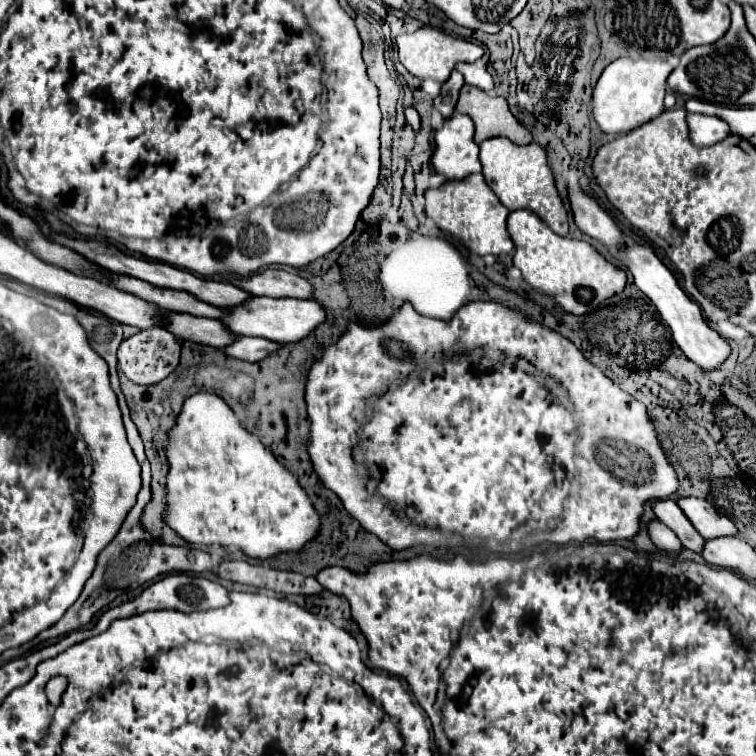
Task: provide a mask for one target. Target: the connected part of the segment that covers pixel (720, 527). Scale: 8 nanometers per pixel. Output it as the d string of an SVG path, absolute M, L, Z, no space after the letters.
M679 497L677 505L685 513L685 517L693 523L701 537L711 539L719 535L735 535L737 529L731 519L719 513L709 501L697 497Z

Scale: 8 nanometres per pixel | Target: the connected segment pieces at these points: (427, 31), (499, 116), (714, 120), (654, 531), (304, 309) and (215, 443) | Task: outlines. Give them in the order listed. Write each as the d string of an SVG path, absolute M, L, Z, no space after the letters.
M421 27L411 35L399 35L397 37L397 49L399 49L399 61L403 63L403 67L411 75L421 77L421 79L435 79L439 83L447 81L447 77L451 75L453 67L459 61L473 63L483 55L481 45L475 45L475 43L465 41L465 39L451 37L451 35L447 35L447 33L439 31L439 29L433 29L433 27Z
M463 85L457 113L473 119L477 143L493 137L507 137L517 145L531 143L531 133L513 117L503 97L491 97L471 85Z
M689 113L689 129L691 129L691 141L695 145L711 145L721 141L721 137L729 135L729 125L723 119L707 115Z
M655 519L655 521L651 521L651 523L647 525L647 533L649 533L651 541L653 541L661 551L679 551L679 549L683 549L683 545L681 545L681 541L675 537L675 533L673 533L667 525L663 525L659 519Z
M257 297L247 301L247 305L239 305L239 309L231 309L231 317L225 317L223 323L229 325L239 335L263 337L279 343L295 343L309 337L323 321L325 309L319 301L303 301L303 299L273 299L273 297Z
M195 393L191 395L185 403L183 403L183 409L181 413L177 415L175 419L175 425L169 429L167 433L167 441L165 441L165 455L167 455L167 461L169 461L169 471L167 471L167 483L165 483L165 505L163 505L163 521L175 529L187 543L199 543L199 545L223 545L223 547L237 547L239 551L243 551L247 557L251 559L269 559L269 557L275 557L279 553L299 553L305 543L313 541L317 535L319 535L319 529L321 529L321 515L317 513L317 509L313 507L313 501L309 499L309 495L305 493L305 489L299 485L299 481L295 479L295 475L275 459L275 455L253 435L249 433L241 423L239 419L235 417L233 409L215 393Z

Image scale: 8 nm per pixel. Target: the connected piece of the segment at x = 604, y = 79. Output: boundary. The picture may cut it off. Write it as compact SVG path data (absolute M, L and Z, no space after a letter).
M617 59L599 77L593 89L593 115L605 133L627 133L663 111L665 83L673 67L661 59Z

